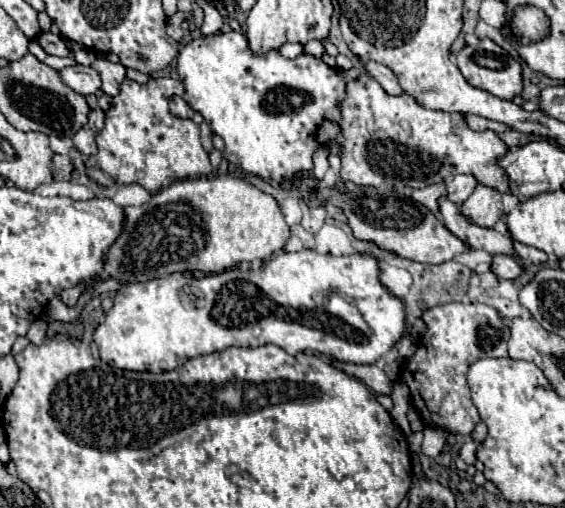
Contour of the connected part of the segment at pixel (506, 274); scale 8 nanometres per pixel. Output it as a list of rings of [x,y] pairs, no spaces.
[[[495,255],[491,261],[491,273],[497,279],[515,279],[521,275],[521,259],[519,257],[507,257],[507,255]]]

